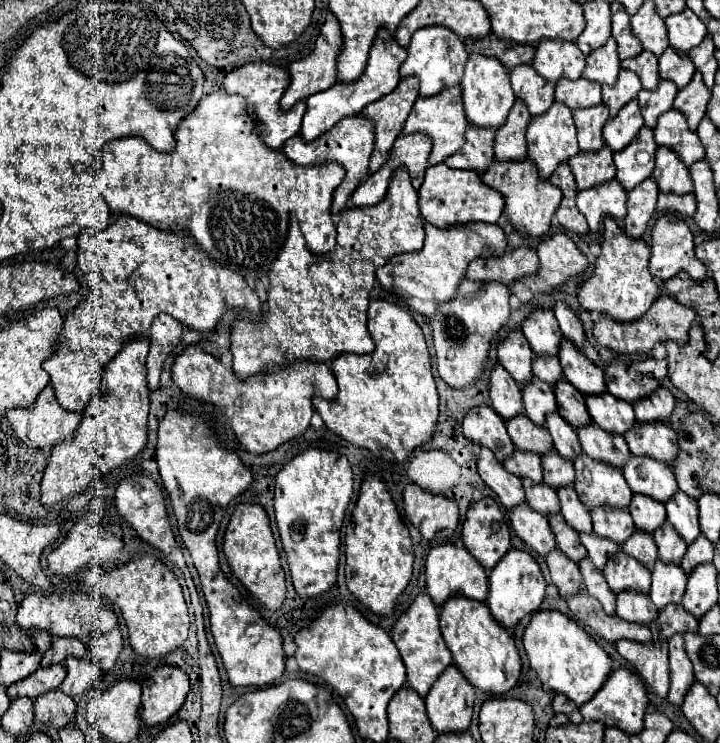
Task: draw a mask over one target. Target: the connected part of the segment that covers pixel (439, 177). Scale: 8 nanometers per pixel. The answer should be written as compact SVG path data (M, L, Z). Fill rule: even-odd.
M444 163L432 165L426 169L424 183L418 191L420 211L422 217L432 225L438 227L450 227L450 225L462 225L468 221L484 221L484 223L496 223L498 217L504 211L504 197L494 191L492 187L484 185L480 175L472 169L450 169Z

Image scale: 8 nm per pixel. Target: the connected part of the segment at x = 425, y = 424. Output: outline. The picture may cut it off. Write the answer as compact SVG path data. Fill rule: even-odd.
M370 299L368 331L374 339L376 349L366 355L346 353L346 355L336 357L330 367L338 381L338 395L332 401L326 401L320 395L316 395L312 403L332 433L344 437L346 441L354 445L370 449L372 453L388 461L402 463L408 459L414 447L432 439L436 421L438 421L438 393L436 393L432 371L430 371L430 355L426 349L422 329L416 325L408 309L402 309L396 303L382 301L382 299Z

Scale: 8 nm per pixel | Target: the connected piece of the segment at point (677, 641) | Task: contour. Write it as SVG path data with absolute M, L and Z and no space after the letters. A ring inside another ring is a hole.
M684 635L670 637L670 691L668 699L674 705L682 705L688 687L694 683L692 663L684 649Z

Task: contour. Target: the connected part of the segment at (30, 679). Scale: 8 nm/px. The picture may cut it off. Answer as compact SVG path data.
M60 663L50 665L50 667L40 667L32 675L24 677L22 681L12 683L6 691L8 691L10 699L18 699L18 697L36 699L38 695L42 695L46 691L58 689L60 683L64 681L64 675L66 675L66 669Z

